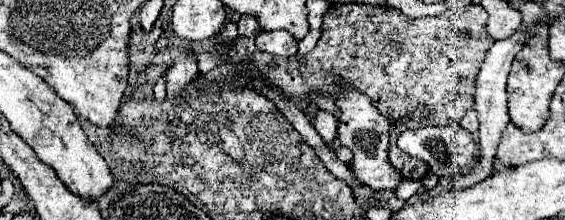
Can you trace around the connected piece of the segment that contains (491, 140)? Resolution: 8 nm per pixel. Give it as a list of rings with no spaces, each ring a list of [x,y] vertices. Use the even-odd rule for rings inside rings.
[[[519,27],[513,35],[509,35],[507,39],[495,41],[491,45],[491,49],[485,55],[485,61],[481,65],[481,71],[477,75],[477,91],[475,91],[475,111],[479,113],[479,163],[471,169],[471,173],[465,175],[457,175],[451,181],[451,187],[457,191],[463,191],[467,187],[473,187],[481,181],[485,181],[487,177],[493,175],[493,159],[497,153],[497,145],[501,141],[503,131],[509,125],[509,117],[507,117],[507,93],[505,93],[505,85],[507,85],[507,75],[509,75],[509,67],[517,55],[517,51],[521,51],[521,47],[533,37],[533,33],[525,27]]]

